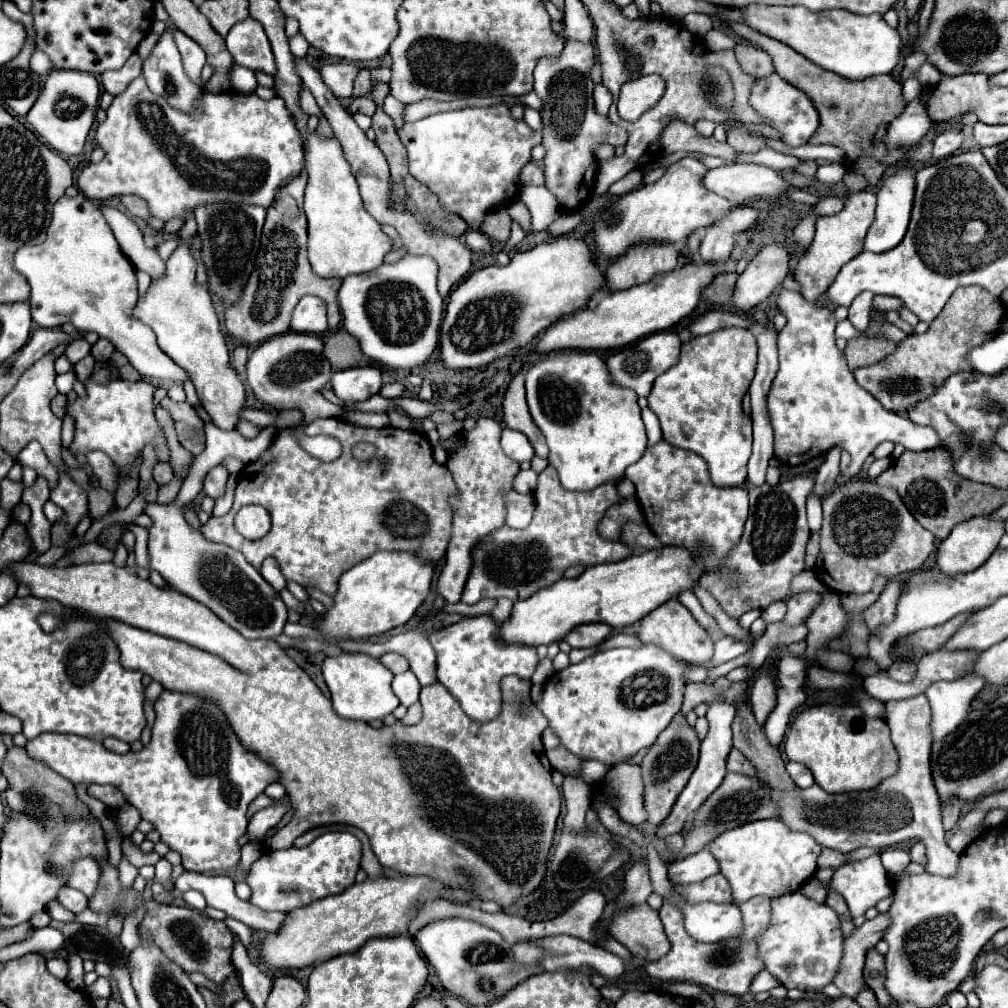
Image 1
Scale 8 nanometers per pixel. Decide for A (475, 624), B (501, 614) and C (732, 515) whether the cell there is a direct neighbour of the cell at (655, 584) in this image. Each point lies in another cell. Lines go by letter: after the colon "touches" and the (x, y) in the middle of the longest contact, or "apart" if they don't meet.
A: touches (511, 644)
B: touches (509, 613)
C: touches (689, 553)

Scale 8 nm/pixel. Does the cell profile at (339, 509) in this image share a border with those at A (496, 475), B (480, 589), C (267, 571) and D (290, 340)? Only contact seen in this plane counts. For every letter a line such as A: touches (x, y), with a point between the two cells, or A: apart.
A: touches (451, 505)
B: apart
C: touches (277, 565)
D: touches (317, 437)

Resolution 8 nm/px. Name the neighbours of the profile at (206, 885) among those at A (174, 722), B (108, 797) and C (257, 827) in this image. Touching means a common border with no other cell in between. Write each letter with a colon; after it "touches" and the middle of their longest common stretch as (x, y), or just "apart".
A: touches (212, 874)
B: apart
C: apart

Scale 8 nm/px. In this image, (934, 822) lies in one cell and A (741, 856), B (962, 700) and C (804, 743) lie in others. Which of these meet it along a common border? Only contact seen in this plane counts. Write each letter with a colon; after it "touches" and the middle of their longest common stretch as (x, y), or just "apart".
A: touches (800, 831)
B: touches (931, 713)
C: touches (881, 782)

